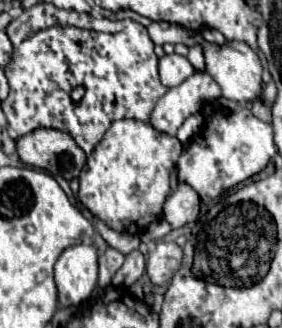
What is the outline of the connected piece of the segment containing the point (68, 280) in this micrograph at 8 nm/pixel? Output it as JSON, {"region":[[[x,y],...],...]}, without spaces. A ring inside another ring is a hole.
{"region":[[[75,244],[63,250],[55,264],[55,284],[61,304],[77,306],[93,294],[97,286],[97,260],[93,244]]]}

